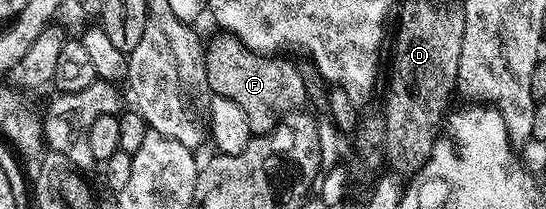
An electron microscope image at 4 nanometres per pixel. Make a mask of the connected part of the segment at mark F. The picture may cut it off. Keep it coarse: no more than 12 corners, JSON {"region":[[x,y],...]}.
{"region":[[218,33],[205,44],[214,95],[272,131],[307,102],[302,72],[278,53]]}

